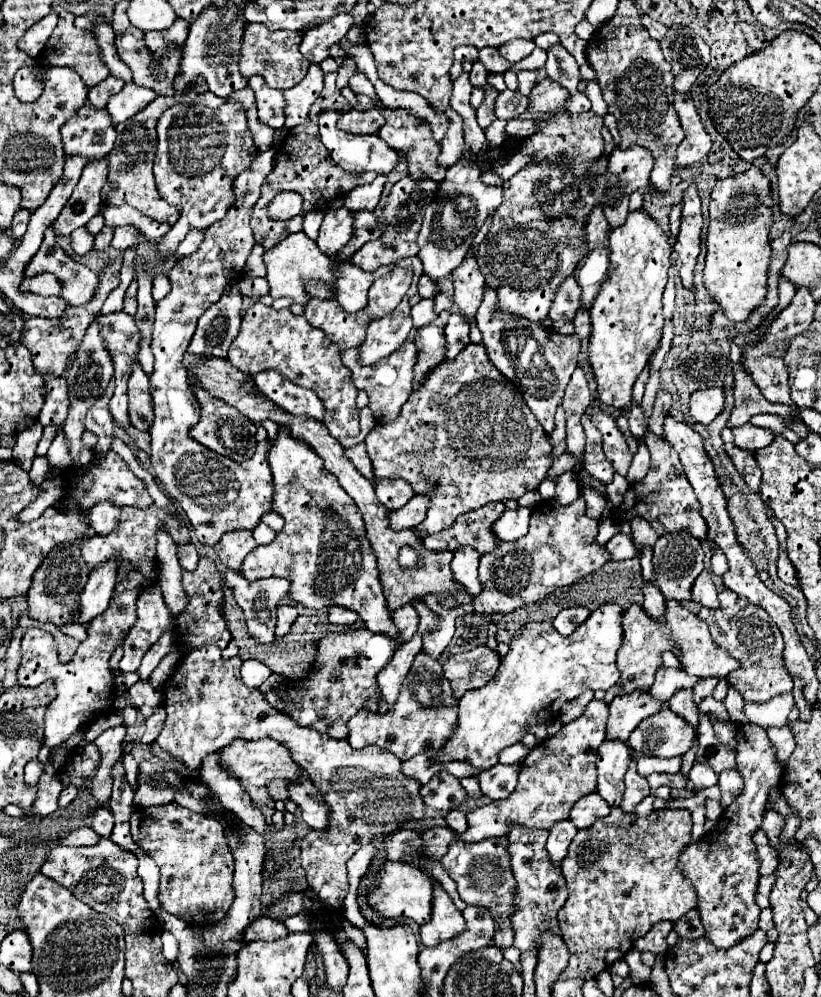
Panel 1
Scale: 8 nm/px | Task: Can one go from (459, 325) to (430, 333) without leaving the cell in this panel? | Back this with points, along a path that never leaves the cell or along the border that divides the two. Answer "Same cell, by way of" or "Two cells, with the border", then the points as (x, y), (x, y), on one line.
Two cells, with the border (445, 361), (446, 338), (444, 335), (444, 329), (445, 324), (447, 324), (449, 318), (451, 317), (451, 314)

